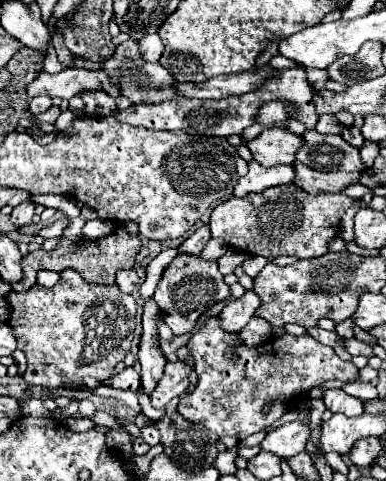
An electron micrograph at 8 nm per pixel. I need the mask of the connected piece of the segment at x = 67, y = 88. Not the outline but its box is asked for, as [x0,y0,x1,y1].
[27,68,119,100]

